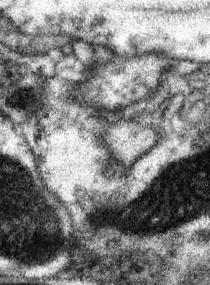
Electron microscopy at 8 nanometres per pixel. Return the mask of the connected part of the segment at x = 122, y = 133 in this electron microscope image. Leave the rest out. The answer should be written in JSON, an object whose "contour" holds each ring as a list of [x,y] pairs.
{"contour":[[[128,119],[106,127],[106,147],[110,147],[110,151],[114,151],[114,159],[118,159],[118,163],[126,163],[126,167],[134,166],[142,155],[154,149],[159,138],[154,127],[144,127]]]}

